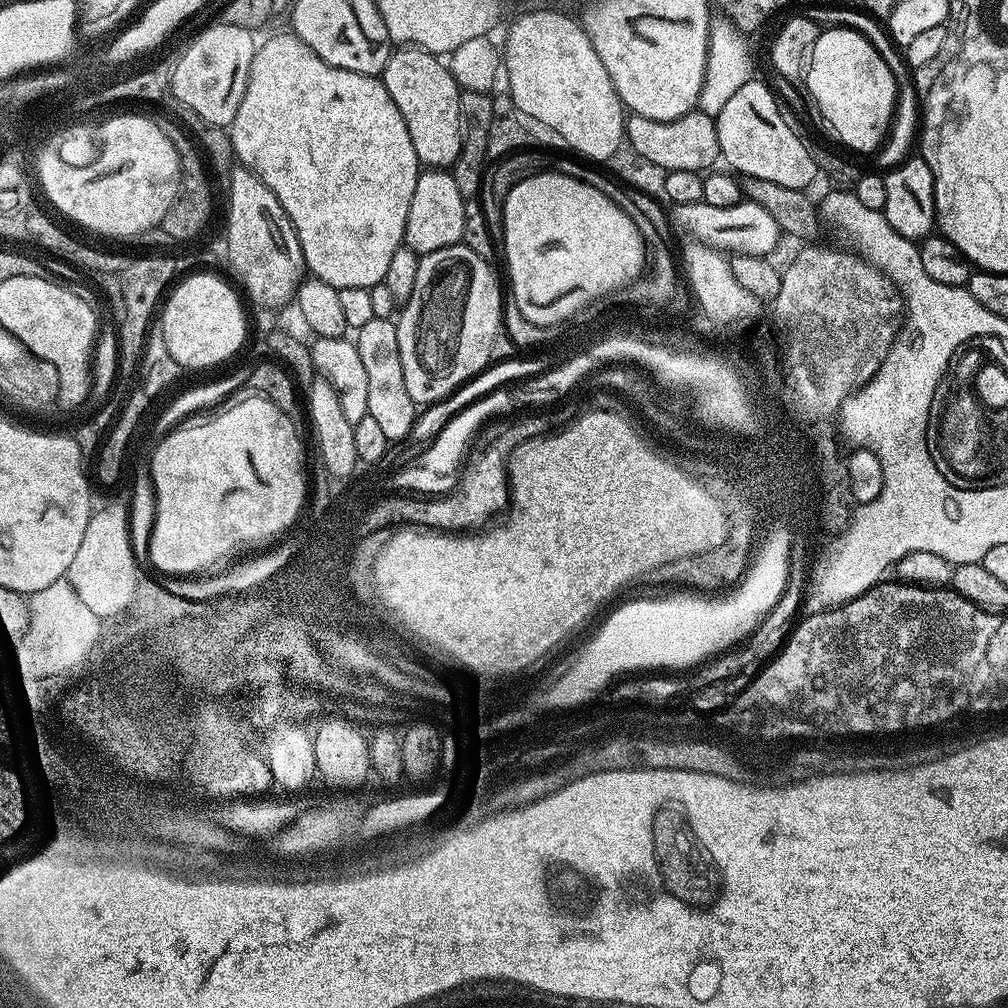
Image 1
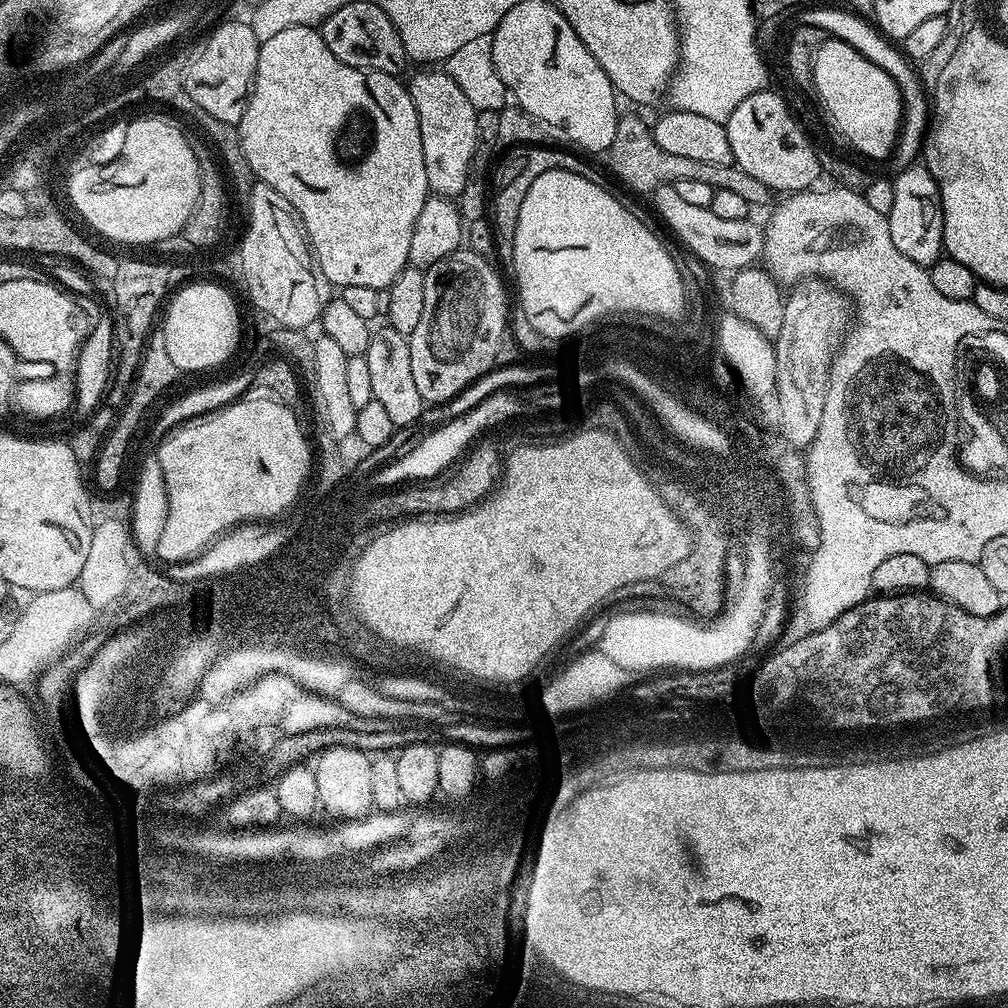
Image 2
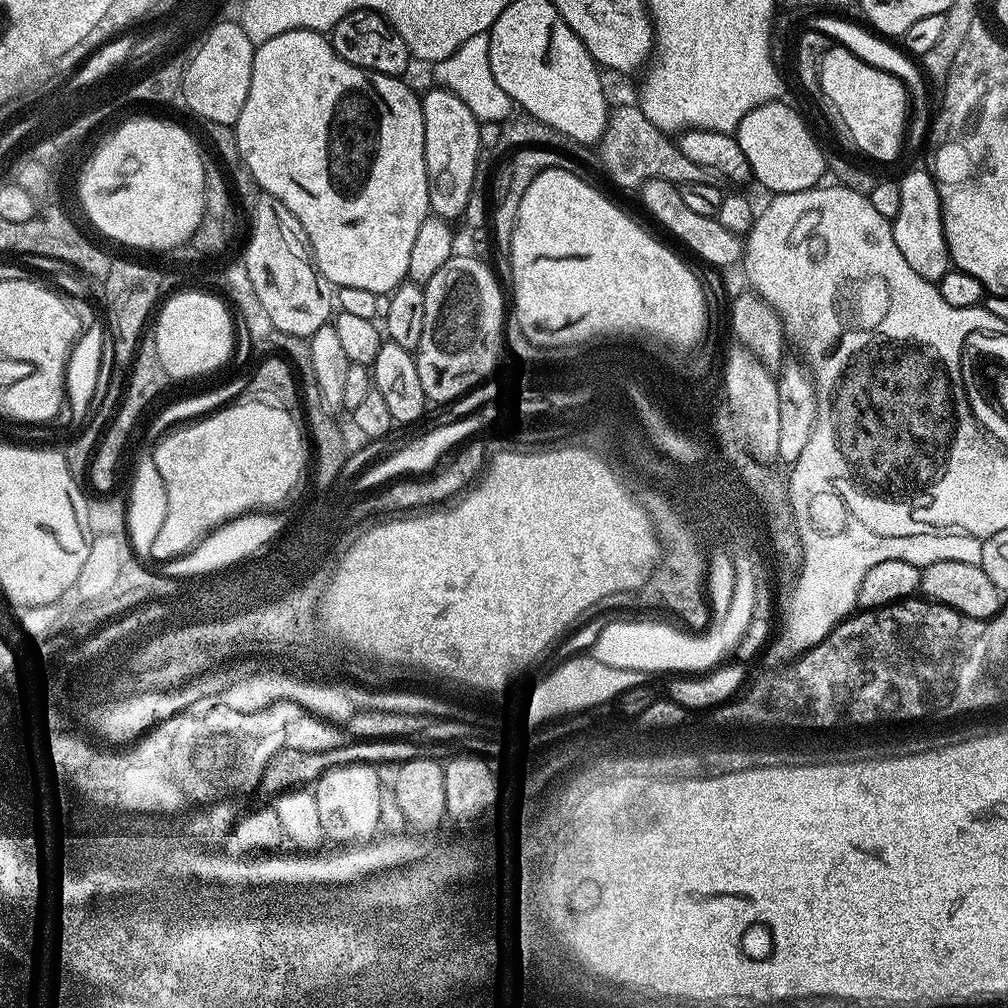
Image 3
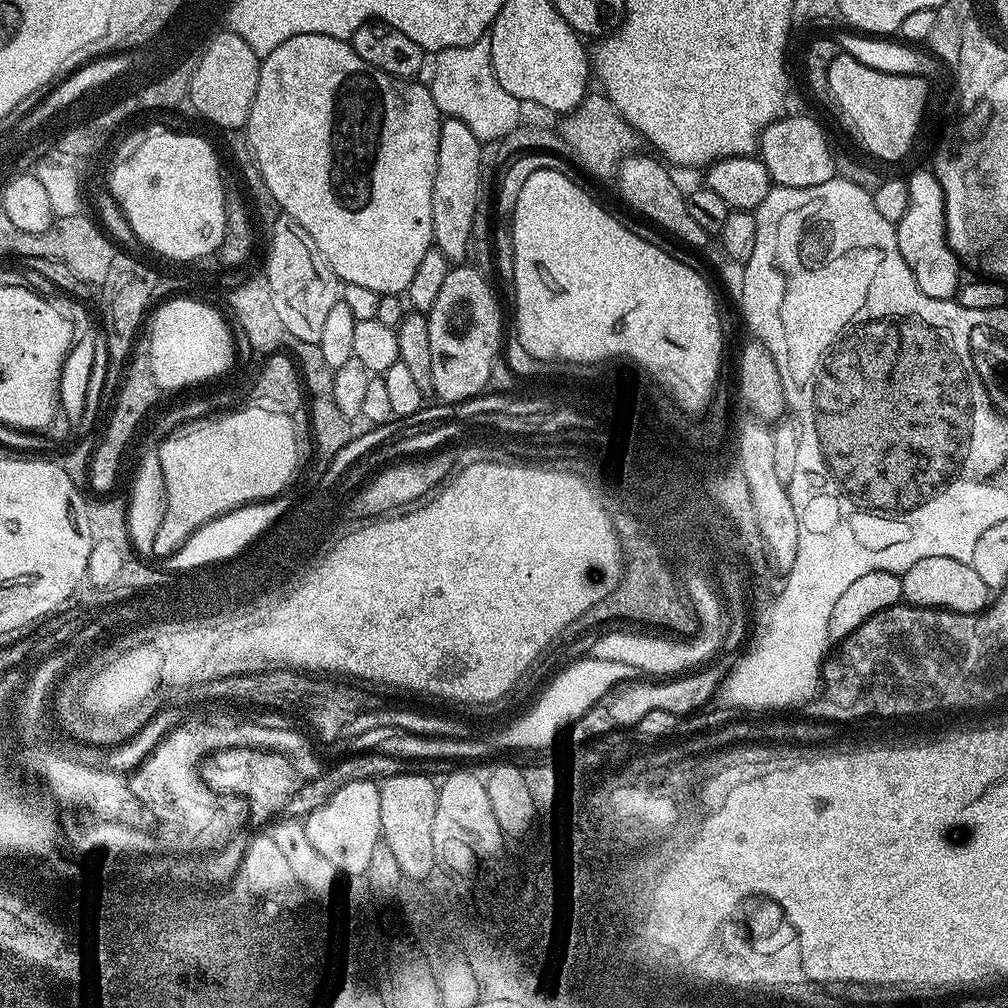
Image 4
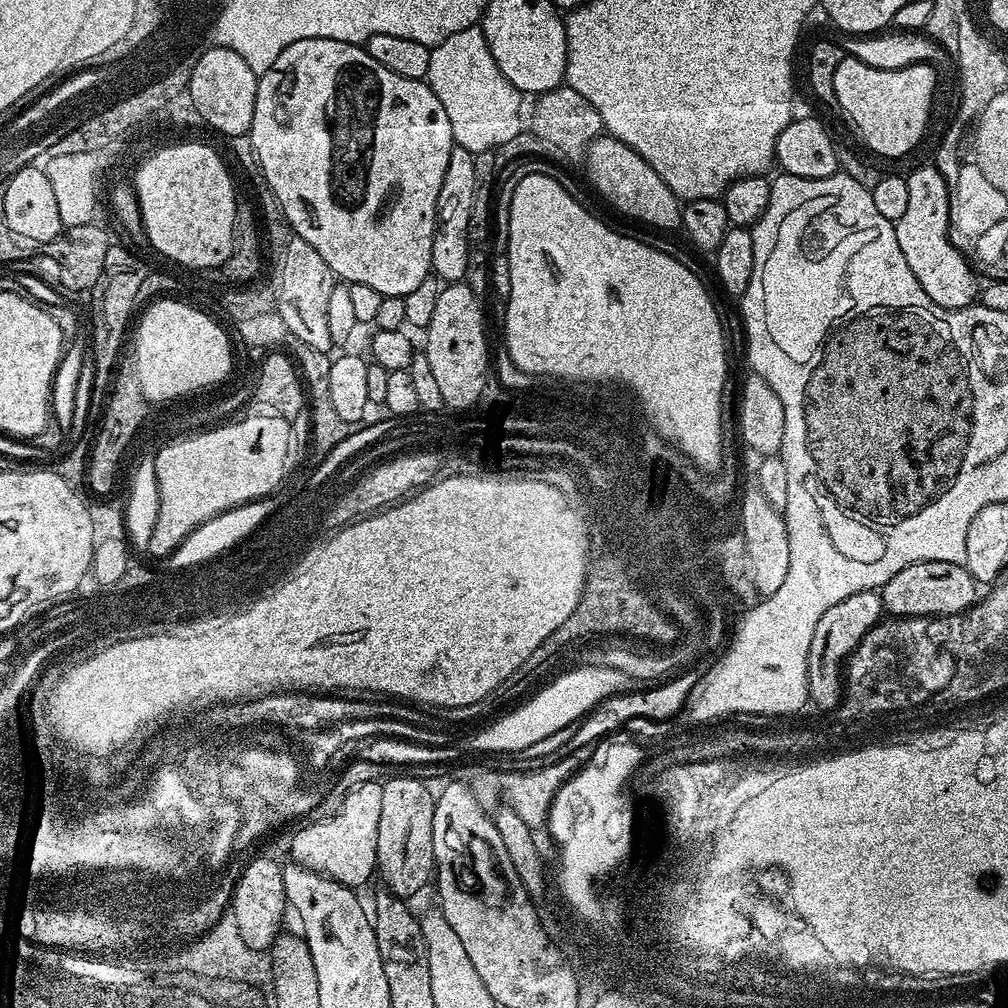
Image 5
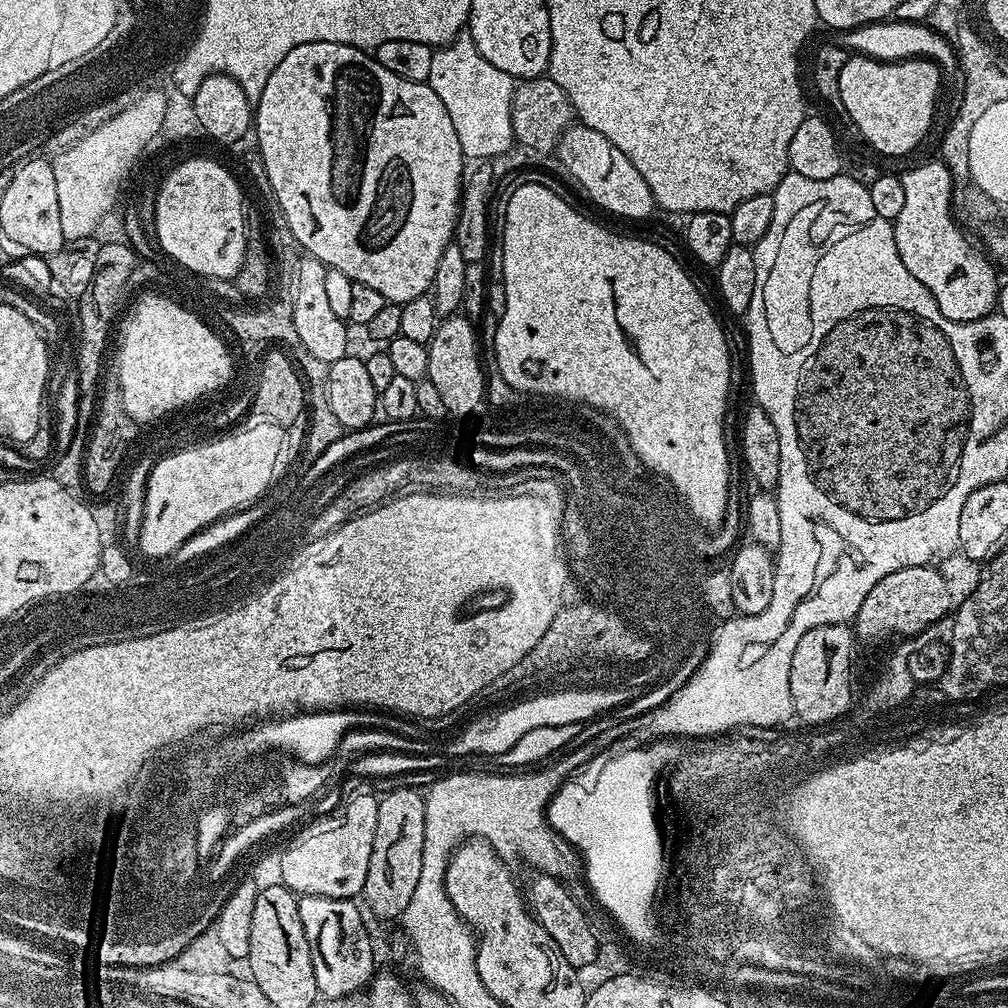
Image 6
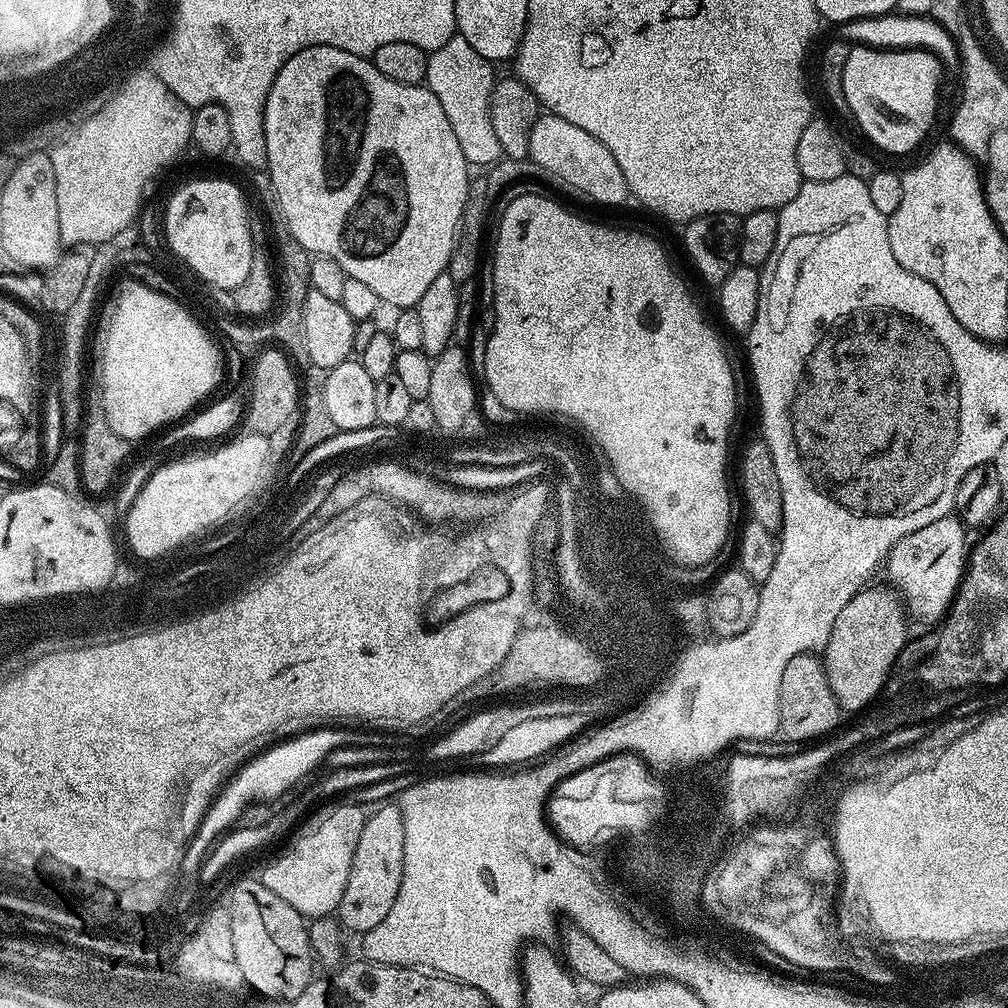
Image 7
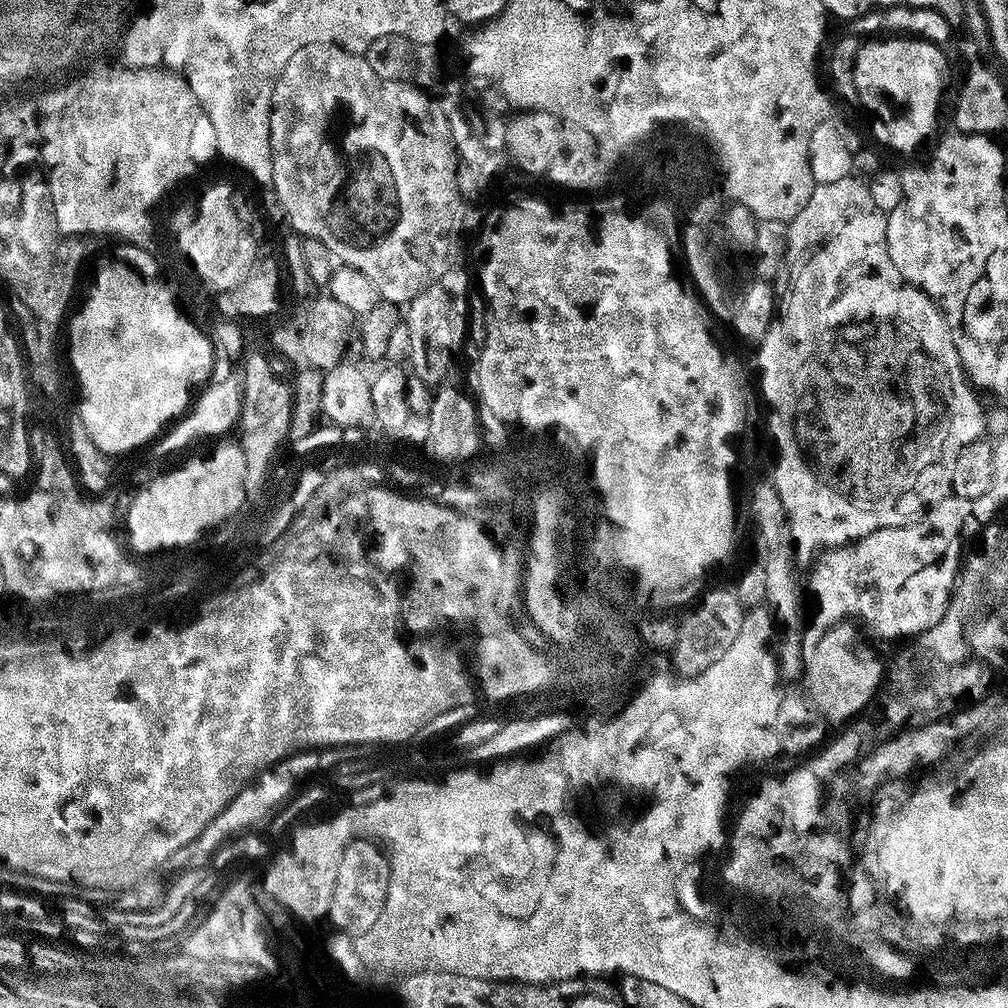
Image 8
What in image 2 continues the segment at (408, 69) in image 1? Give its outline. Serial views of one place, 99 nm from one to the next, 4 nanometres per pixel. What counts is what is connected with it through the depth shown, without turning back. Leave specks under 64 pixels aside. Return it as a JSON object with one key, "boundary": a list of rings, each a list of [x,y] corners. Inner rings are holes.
{"boundary":[[[447,71],[440,72],[416,72],[412,81],[406,84],[410,98],[414,104],[414,110],[418,112],[418,130],[422,136],[422,162],[426,162],[426,178],[428,187],[435,195],[445,198],[459,198],[462,194],[462,186],[466,184],[468,171],[472,165],[472,159],[476,153],[476,107],[462,94],[458,82],[448,76]]]}

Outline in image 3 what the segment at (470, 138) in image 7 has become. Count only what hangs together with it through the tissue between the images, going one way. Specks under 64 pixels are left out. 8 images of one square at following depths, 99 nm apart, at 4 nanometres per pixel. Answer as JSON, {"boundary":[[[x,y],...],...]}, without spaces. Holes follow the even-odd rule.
{"boundary":[[[488,32],[474,34],[474,38],[462,42],[450,58],[442,58],[435,61],[436,68],[435,83],[446,89],[450,94],[462,98],[466,106],[470,109],[470,114],[474,114],[477,120],[485,124],[503,125],[506,120],[513,115],[514,105],[510,94],[498,86],[493,72],[490,71],[490,42]]]}

